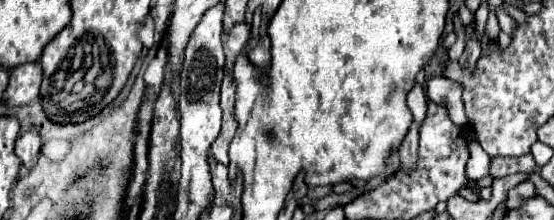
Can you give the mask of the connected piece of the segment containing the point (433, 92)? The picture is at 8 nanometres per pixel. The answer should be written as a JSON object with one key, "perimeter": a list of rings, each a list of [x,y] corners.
{"perimeter":[[[437,75],[429,79],[429,99],[441,107],[447,109],[451,121],[459,129],[467,129],[469,119],[461,117],[465,115],[465,103],[463,103],[463,85],[457,81],[451,81],[445,75]]]}

